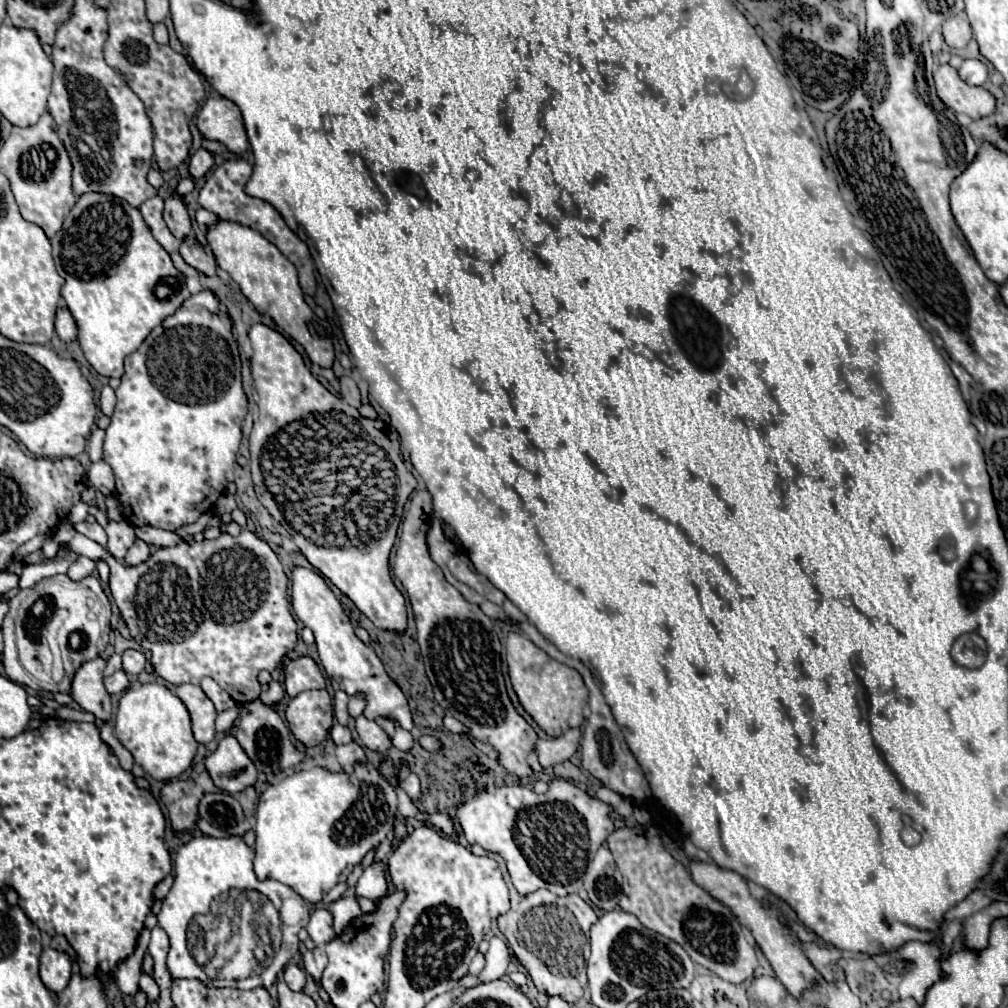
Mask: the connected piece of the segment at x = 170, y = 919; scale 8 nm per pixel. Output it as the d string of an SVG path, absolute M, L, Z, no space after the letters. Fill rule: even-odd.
M196 836L184 846L180 846L176 860L174 860L174 886L170 888L166 900L164 900L164 910L158 914L158 924L164 928L164 932L170 938L170 952L168 952L168 970L172 978L198 978L206 986L220 986L220 984L236 984L236 980L208 980L204 976L204 970L192 960L192 954L188 954L188 944L186 944L186 928L188 922L192 920L194 914L208 912L210 902L214 896L230 890L230 888L254 888L262 892L264 896L270 898L270 902L276 908L282 908L282 902L286 898L298 898L298 894L276 882L276 880L258 880L254 874L254 848L250 848L240 836L232 838L212 838L212 836Z

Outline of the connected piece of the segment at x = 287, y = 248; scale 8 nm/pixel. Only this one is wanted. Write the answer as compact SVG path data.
M230 158L228 162L220 164L212 174L208 174L204 188L200 190L200 198L198 198L200 206L210 210L212 214L216 214L218 218L236 220L236 222L250 226L252 230L260 232L266 240L270 240L296 266L304 294L314 296L316 294L316 276L314 276L314 260L308 252L308 246L286 226L286 222L282 220L282 216L276 212L274 206L270 206L268 202L264 202L260 198L252 198L244 192L244 186L246 186L250 174L252 174L252 168L242 158Z

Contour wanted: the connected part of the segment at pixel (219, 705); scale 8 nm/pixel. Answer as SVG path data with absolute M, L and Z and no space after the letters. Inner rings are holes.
M204 678L204 680L200 682L200 688L202 688L204 694L212 700L212 704L214 704L214 708L216 708L218 712L224 712L224 710L230 710L230 708L236 706L236 702L234 702L212 678Z

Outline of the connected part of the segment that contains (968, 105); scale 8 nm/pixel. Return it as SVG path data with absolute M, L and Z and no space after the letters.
M944 64L934 72L938 98L956 114L966 114L974 120L994 112L994 96L982 86L968 86L956 68Z

